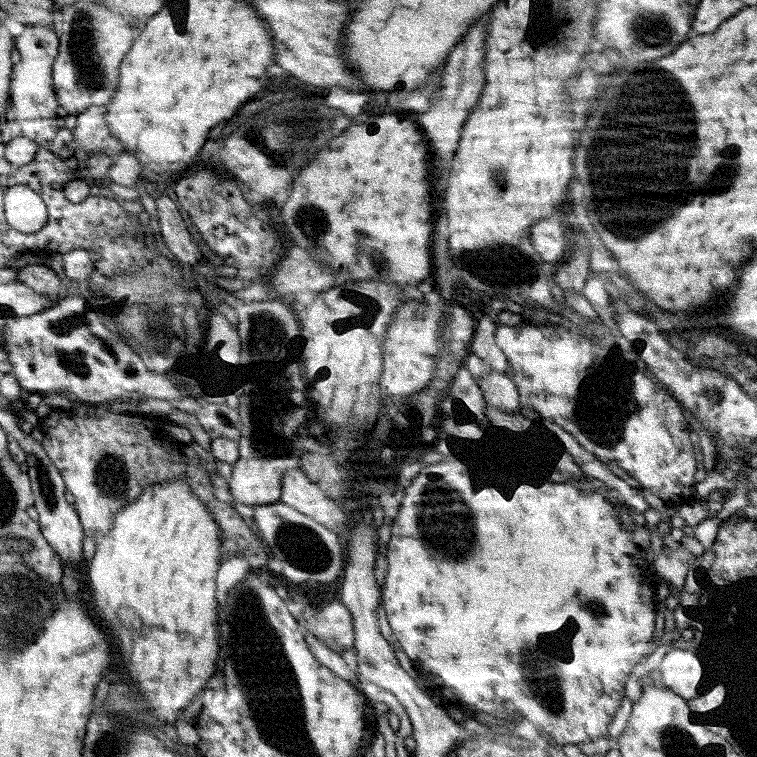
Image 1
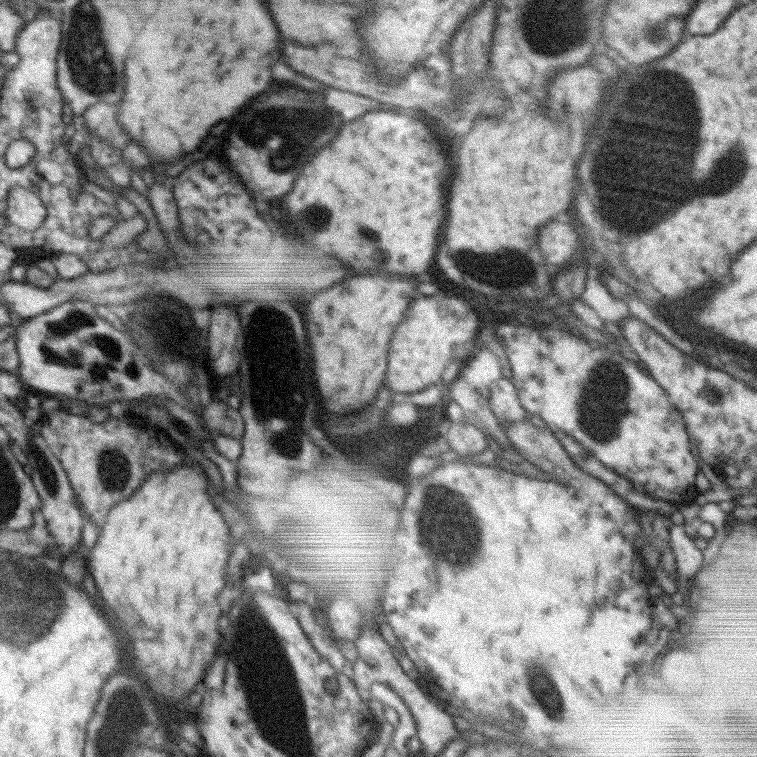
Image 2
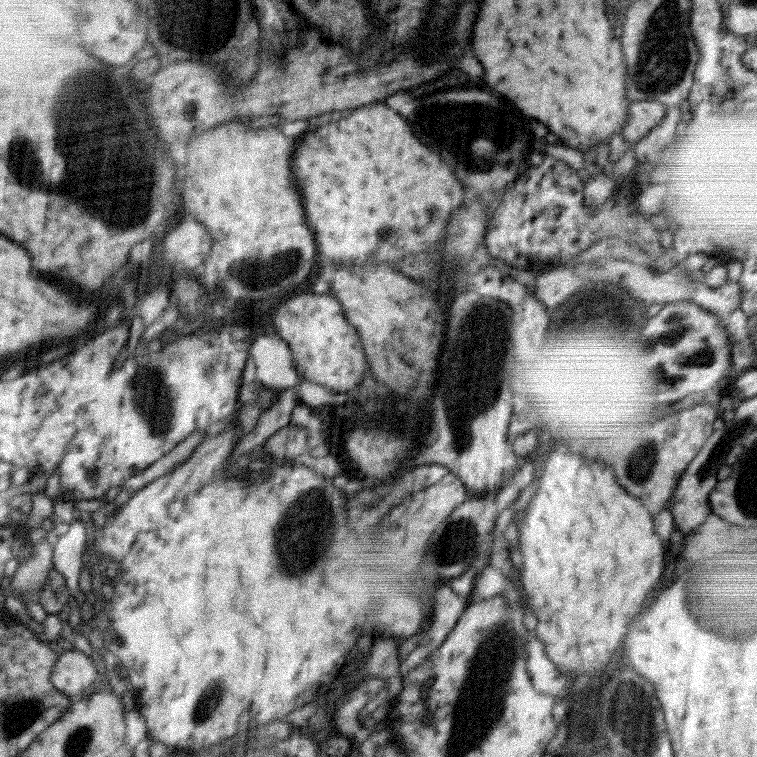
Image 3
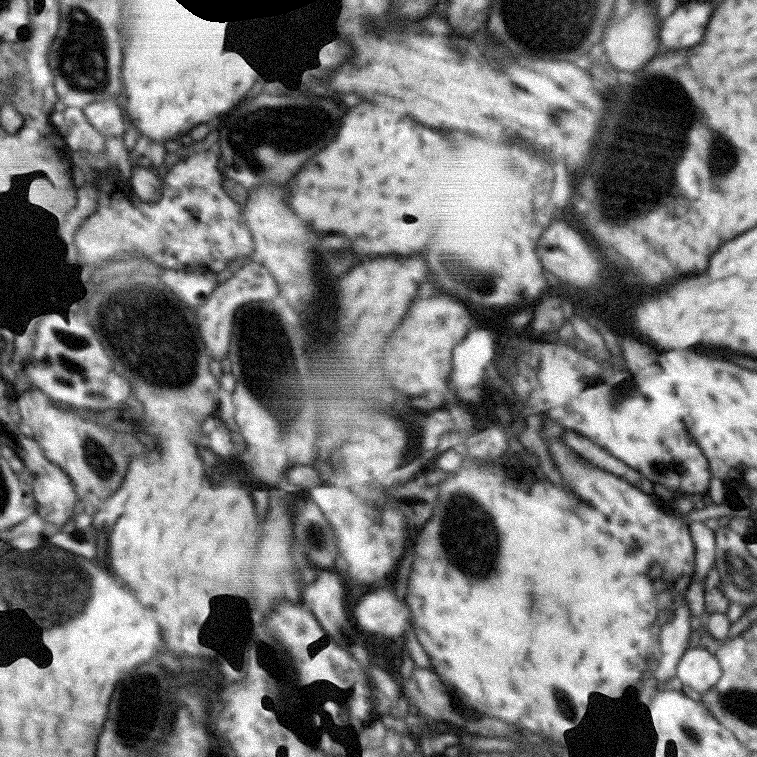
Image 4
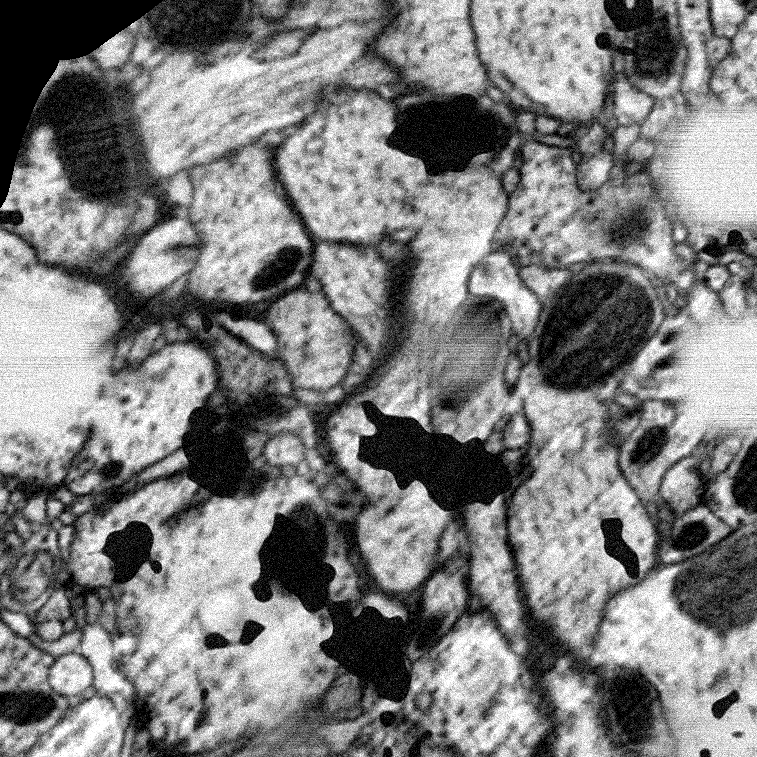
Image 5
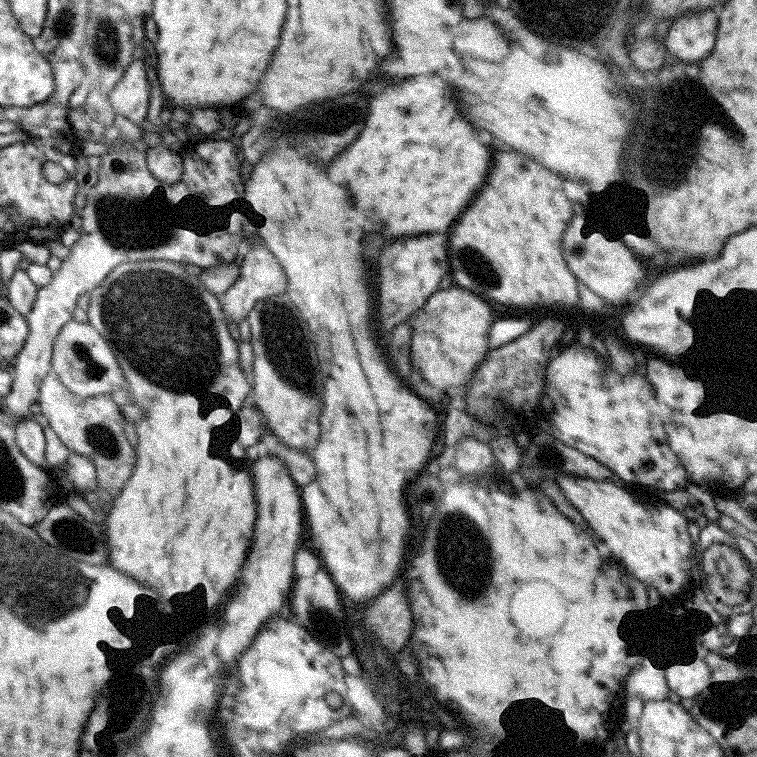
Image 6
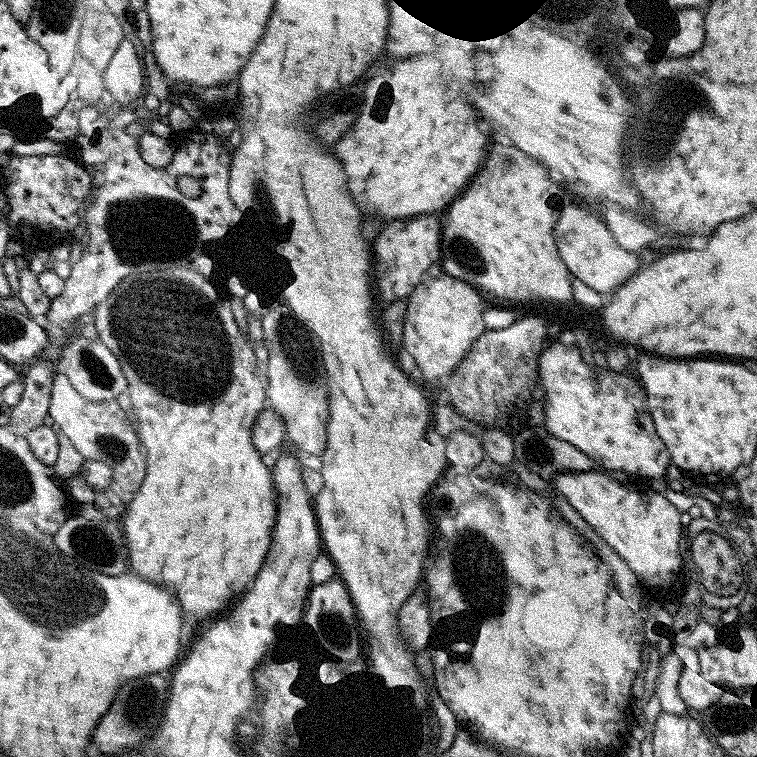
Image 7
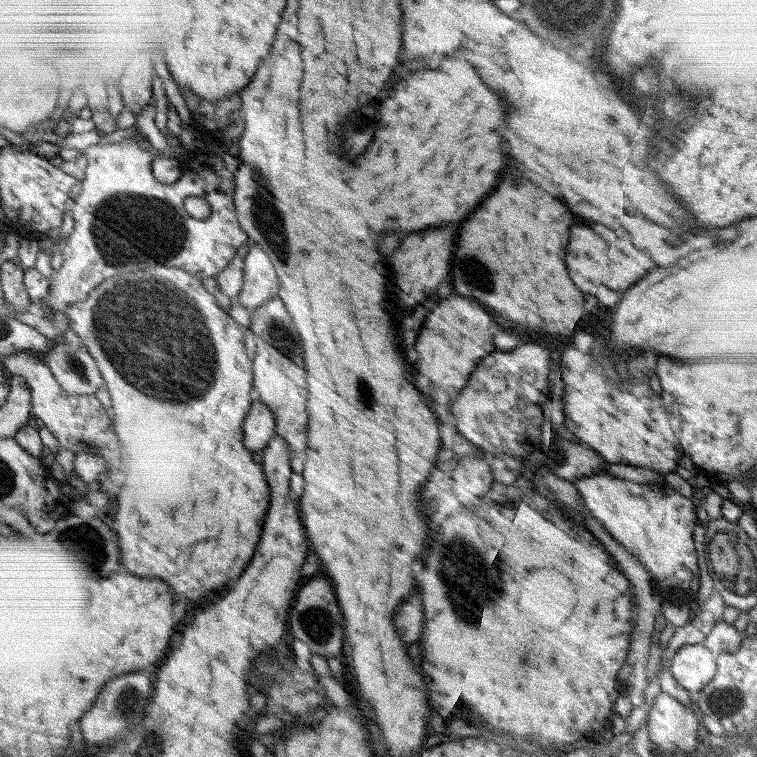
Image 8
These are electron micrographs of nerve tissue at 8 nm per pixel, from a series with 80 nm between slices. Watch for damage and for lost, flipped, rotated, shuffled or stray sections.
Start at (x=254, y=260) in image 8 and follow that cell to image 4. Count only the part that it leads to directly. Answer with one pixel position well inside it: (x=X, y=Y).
(x=253, y=283)

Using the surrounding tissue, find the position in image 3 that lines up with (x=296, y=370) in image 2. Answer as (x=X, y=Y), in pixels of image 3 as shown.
(x=460, y=370)

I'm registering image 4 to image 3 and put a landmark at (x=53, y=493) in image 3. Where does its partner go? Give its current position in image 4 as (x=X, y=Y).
(x=717, y=489)

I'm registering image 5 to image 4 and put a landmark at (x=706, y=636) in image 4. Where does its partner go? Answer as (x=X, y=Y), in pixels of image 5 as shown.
(x=64, y=640)

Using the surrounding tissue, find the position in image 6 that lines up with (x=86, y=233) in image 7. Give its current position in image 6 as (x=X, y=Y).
(x=74, y=223)

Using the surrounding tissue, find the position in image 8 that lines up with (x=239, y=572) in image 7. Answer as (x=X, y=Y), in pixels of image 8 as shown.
(x=223, y=573)

